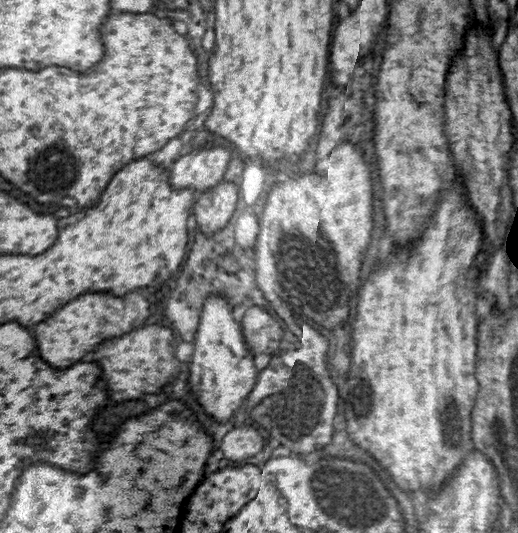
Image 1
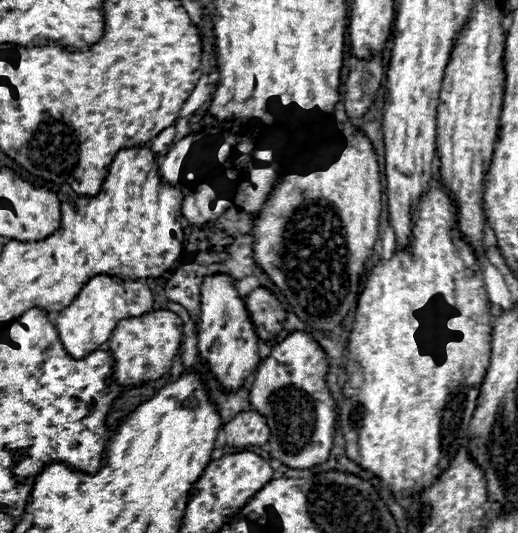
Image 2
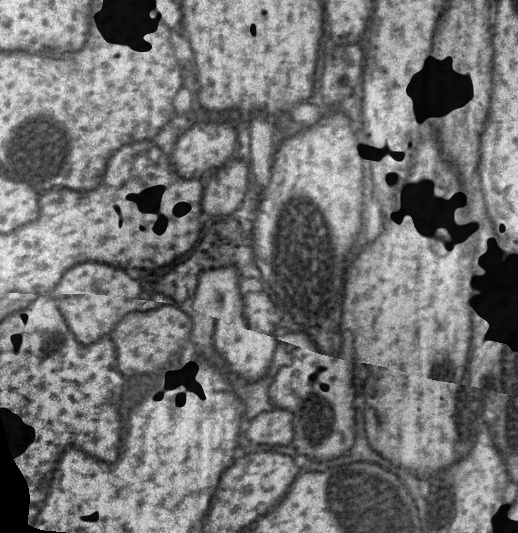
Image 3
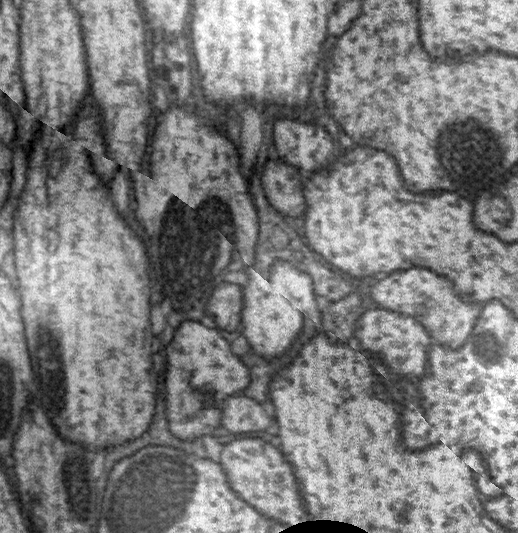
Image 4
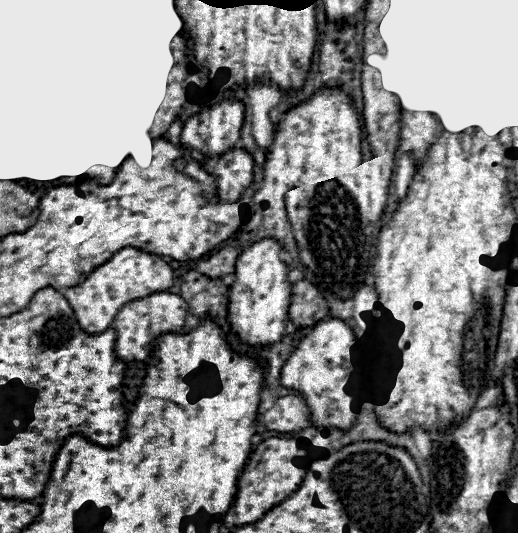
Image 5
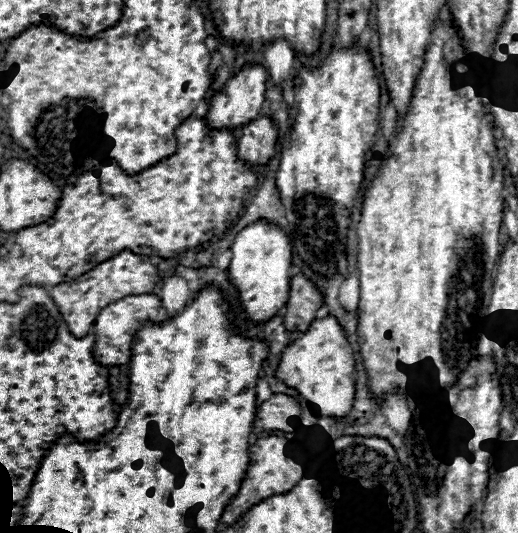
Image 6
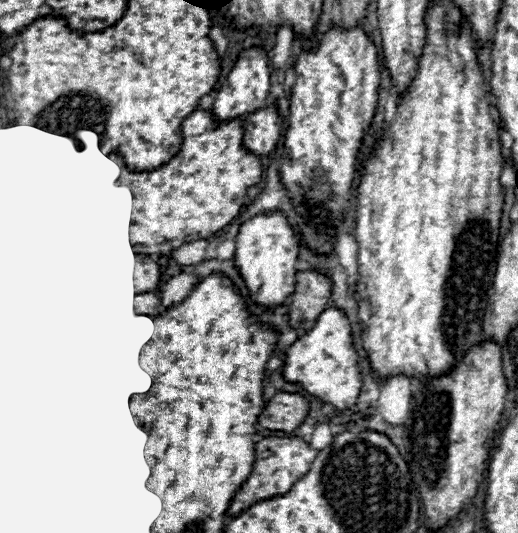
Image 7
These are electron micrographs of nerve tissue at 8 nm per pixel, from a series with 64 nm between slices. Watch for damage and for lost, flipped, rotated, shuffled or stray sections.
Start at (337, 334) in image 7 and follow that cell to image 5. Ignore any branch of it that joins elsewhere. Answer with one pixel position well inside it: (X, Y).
(327, 369)

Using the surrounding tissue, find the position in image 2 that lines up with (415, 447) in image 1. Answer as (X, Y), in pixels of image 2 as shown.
(406, 466)

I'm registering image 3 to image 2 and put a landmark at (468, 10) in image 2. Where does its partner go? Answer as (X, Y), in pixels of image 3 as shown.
(450, 15)

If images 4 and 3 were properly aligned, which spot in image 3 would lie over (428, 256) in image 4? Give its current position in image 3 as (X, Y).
(84, 247)

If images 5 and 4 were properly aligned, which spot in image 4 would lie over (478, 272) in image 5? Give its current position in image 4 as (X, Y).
(46, 271)

